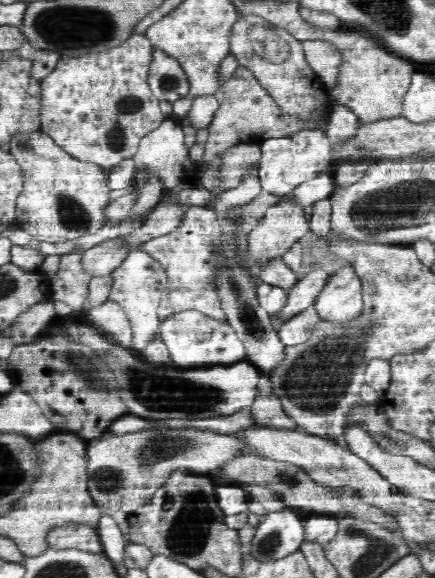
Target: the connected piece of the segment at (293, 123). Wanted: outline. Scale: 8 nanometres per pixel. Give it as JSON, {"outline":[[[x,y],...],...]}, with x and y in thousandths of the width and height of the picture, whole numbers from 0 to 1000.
{"outline":[[[549,114],[545,123],[517,140],[508,157],[508,182],[494,194],[490,209],[478,220],[478,239],[471,247],[471,265],[457,280],[460,299],[467,299],[476,284],[497,272],[508,270],[526,254],[549,249],[595,253],[611,240],[630,235],[651,237],[692,230],[697,225],[743,227],[756,213],[759,194],[720,194],[710,202],[669,201],[641,185],[618,159],[586,135],[575,118]]]}

